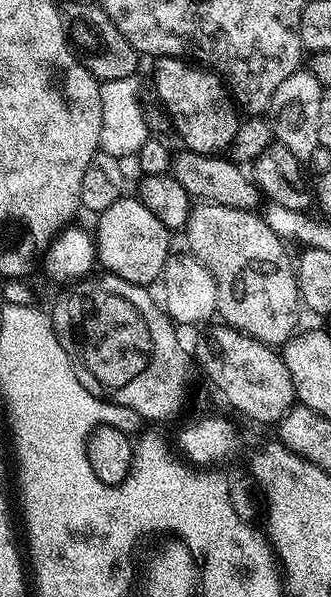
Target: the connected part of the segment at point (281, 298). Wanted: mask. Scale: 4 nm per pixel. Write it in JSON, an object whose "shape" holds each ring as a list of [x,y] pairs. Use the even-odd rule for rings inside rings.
{"shape":[[[197,204],[186,226],[188,245],[192,256],[197,257],[210,271],[216,284],[216,312],[225,326],[234,328],[255,341],[271,347],[283,346],[297,332],[296,320],[302,314],[300,292],[296,286],[293,262],[284,254],[280,237],[255,212],[231,209],[221,205]]]}

